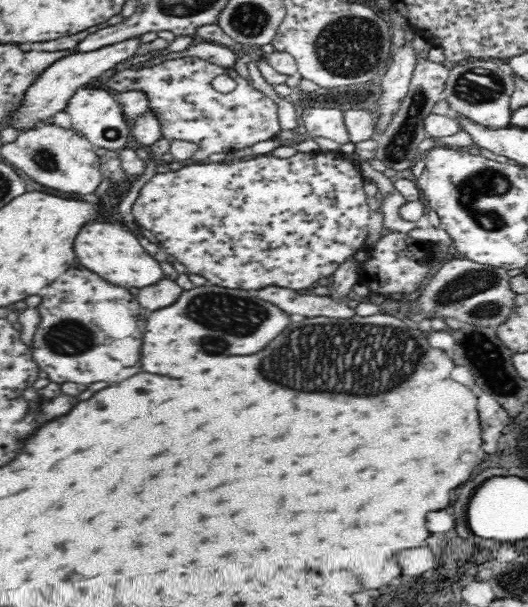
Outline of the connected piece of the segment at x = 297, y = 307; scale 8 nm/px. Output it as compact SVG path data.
M267 285L256 290L261 298L281 307L289 315L305 315L305 317L319 317L325 315L331 319L349 319L355 315L355 310L347 304L329 297L329 295L306 295L277 285Z

